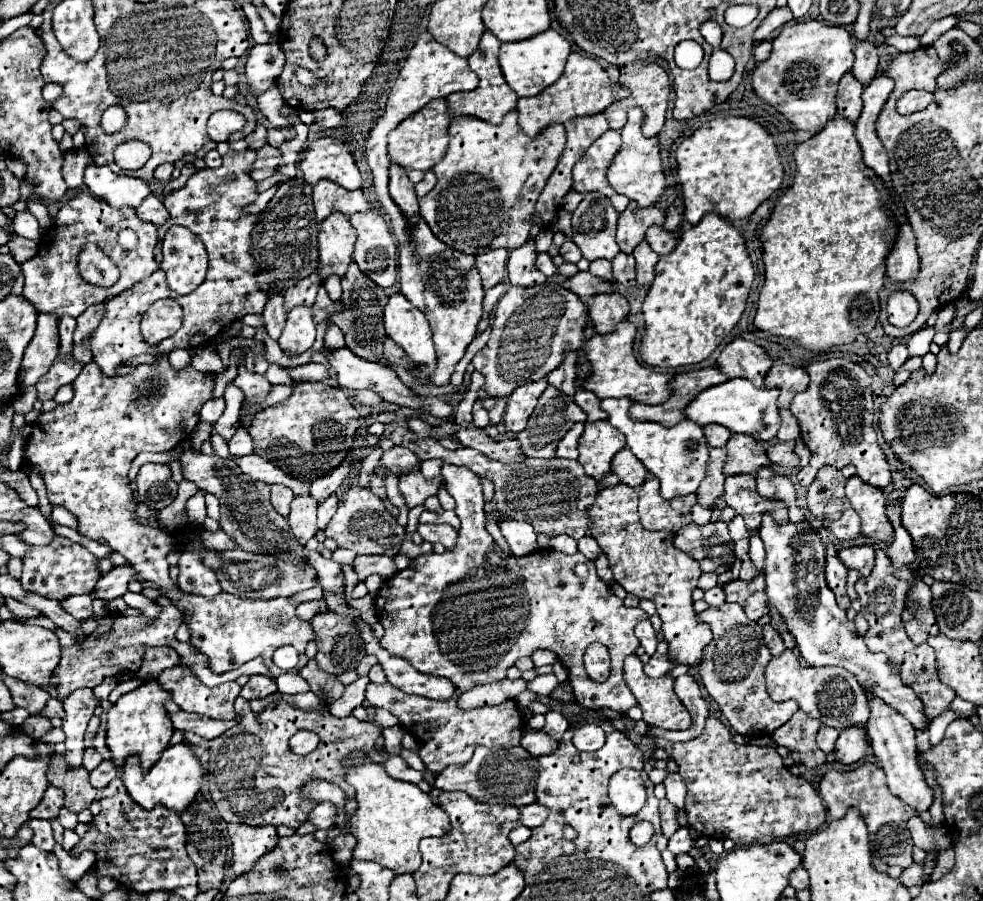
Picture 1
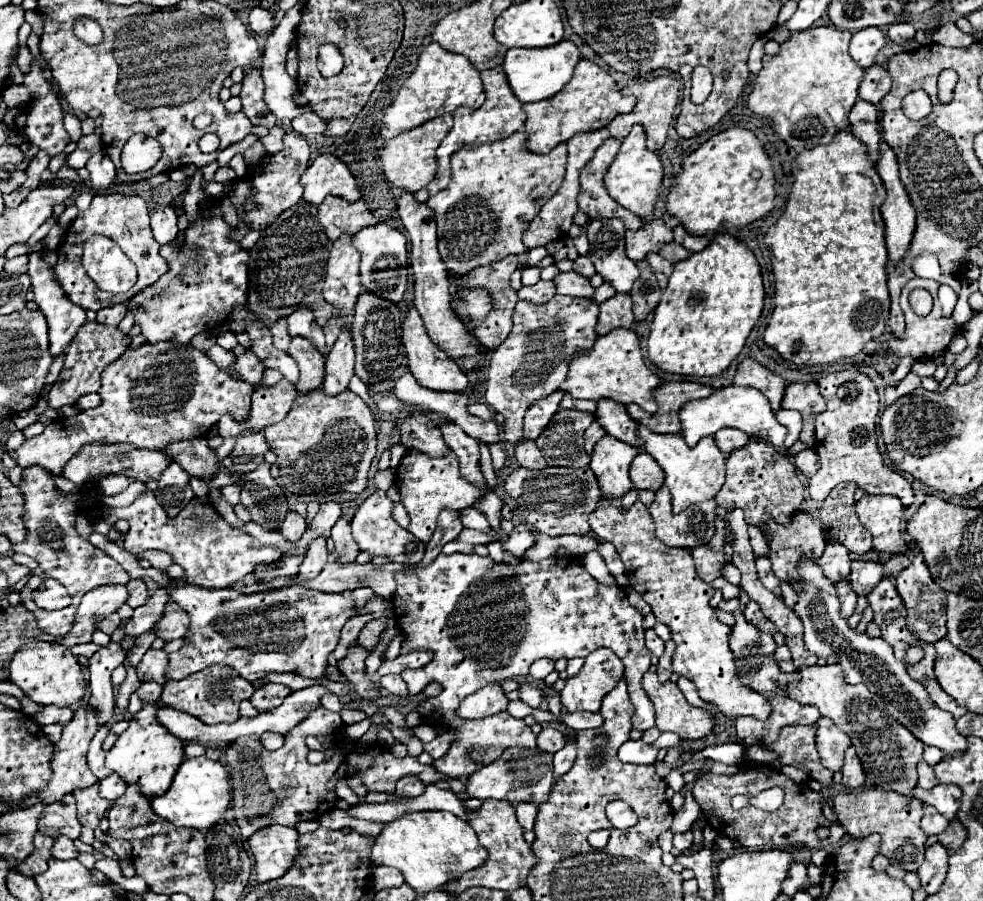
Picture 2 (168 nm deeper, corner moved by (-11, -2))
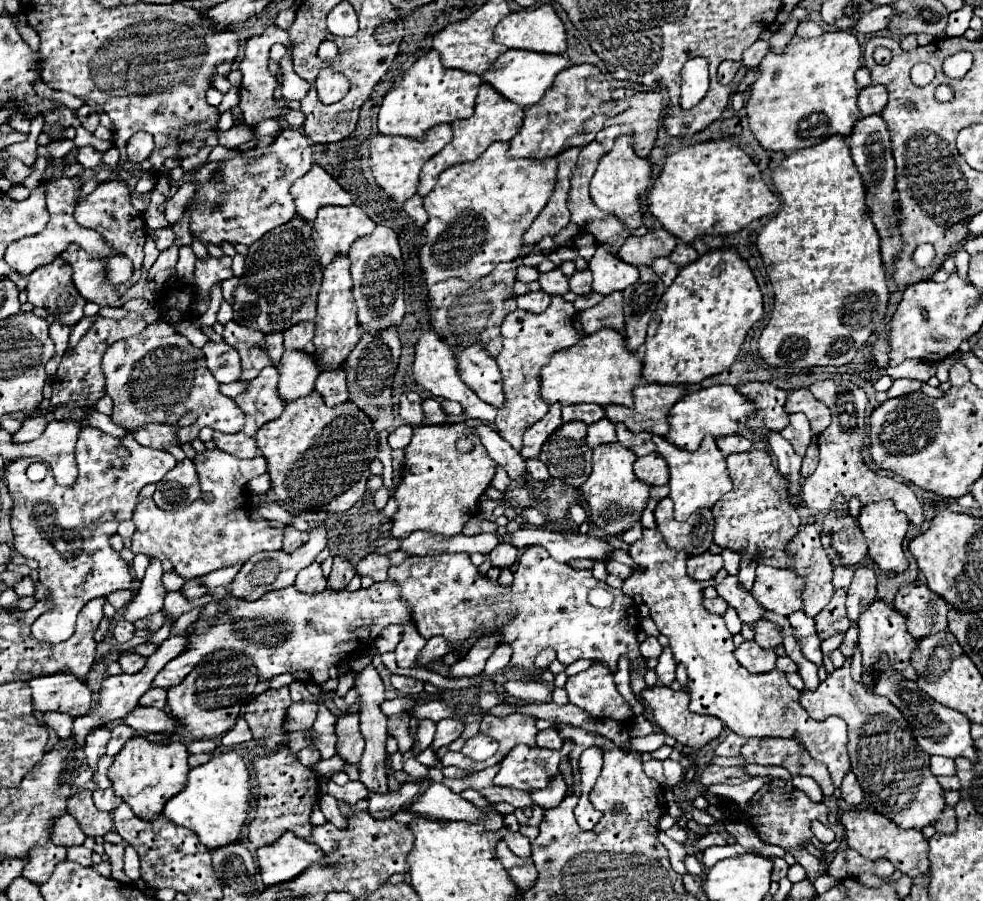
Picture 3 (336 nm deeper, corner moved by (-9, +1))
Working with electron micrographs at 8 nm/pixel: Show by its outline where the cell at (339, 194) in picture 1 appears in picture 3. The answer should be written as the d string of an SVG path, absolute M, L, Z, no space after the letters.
M357 205L321 207L313 221L313 239L321 265L325 267L337 253L347 253L355 239L373 233L375 227L377 223Z

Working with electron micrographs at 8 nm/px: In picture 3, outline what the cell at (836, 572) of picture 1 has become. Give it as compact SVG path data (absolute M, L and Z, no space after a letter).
M837 589L829 605L815 617L817 633L821 633L821 639L827 639L829 635L837 631L847 631L851 621L845 613L845 589Z

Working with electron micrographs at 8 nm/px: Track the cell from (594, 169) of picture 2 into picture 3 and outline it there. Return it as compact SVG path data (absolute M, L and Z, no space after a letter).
M593 141L593 143L585 145L585 149L581 149L581 155L579 155L579 161L577 161L577 169L571 175L571 191L569 191L567 205L569 205L569 211L571 211L571 221L577 223L581 227L581 231L595 235L597 243L609 243L609 245L621 247L629 235L645 235L647 233L647 227L641 225L637 229L629 229L629 227L625 227L623 221L617 221L615 215L611 217L611 213L601 211L593 203L593 199L589 195L589 183L591 183L591 177L593 177L593 173L595 173L595 169L597 169L597 165L599 165L599 161L601 161L603 155L605 155L605 149L597 141Z

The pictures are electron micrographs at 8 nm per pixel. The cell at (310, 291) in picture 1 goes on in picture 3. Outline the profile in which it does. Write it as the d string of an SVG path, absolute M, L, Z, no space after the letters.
M301 321L289 329L285 329L285 349L303 349L313 355L313 337L315 325L311 321Z

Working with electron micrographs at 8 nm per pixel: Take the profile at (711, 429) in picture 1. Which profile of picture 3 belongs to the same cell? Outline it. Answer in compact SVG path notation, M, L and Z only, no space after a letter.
M727 435L727 437L717 437L717 447L723 451L723 455L731 455L749 451L753 443L743 435Z

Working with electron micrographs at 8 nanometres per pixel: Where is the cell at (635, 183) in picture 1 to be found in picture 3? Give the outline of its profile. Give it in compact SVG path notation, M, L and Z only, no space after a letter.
M633 133L621 135L613 149L603 155L593 179L591 179L591 197L595 205L607 213L617 215L625 225L639 227L641 225L641 195L651 185L651 161L645 157L639 157L633 149Z

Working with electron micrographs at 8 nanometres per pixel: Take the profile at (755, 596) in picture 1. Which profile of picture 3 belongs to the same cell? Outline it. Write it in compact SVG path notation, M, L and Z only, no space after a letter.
M759 619L755 625L753 625L753 631L755 631L755 641L763 647L763 649L773 649L777 645L783 645L783 637L781 633L777 631L777 627L767 621L767 619Z

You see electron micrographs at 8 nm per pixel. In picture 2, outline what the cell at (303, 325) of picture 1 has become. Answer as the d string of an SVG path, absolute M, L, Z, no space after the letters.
M295 336L291 340L287 354L297 362L299 372L301 372L299 384L295 384L297 392L307 394L307 392L317 390L323 384L323 364L325 364L323 354L317 348L313 348L313 344L309 340L305 340L301 336Z

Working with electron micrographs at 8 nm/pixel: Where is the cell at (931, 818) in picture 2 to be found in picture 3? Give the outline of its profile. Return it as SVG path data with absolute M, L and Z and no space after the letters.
M846 658L843 667L827 673L815 691L801 691L799 703L817 721L829 715L847 721L851 769L865 793L865 807L879 809L879 813L893 819L901 829L935 825L945 809L945 801L941 797L941 785L929 771L929 755L919 749L903 713L889 699L877 697L863 683L853 681L849 669L851 660Z

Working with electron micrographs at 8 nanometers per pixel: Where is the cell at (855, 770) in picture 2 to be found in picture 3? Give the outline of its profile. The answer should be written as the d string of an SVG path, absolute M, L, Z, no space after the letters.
M847 771L841 783L841 797L849 803L849 805L859 805L863 801L863 791L857 783L857 777L853 771Z

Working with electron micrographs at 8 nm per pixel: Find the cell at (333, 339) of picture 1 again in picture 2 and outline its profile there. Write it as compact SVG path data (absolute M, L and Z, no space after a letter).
M343 330L331 350L331 354L325 360L325 382L323 382L323 392L337 396L343 390L347 390L347 384L353 376L353 362L355 362L355 352L353 352L353 340L347 330Z

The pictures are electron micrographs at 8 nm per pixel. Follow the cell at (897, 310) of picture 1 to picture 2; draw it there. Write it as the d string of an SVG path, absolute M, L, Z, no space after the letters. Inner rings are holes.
M913 278L905 284L903 292L901 292L901 308L905 312L905 322L907 322L907 328L905 328L905 334L903 338L895 338L891 336L887 342L885 342L885 350L903 358L903 356L911 356L915 360L921 360L921 358L931 358L931 356L937 356L937 354L943 354L951 342L951 338L955 336L955 320L947 320L943 318L943 310L941 310L941 304L937 300L937 290L939 290L939 282L937 280L923 280L923 278ZM915 288L925 288L931 292L933 296L933 310L929 316L921 318L913 312L911 304L909 304L909 294L911 290Z

